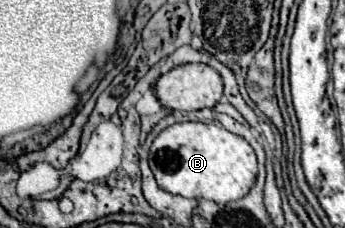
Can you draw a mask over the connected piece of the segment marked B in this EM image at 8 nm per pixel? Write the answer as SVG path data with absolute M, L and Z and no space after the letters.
M183 122L183 124L173 124L173 126L165 128L151 144L149 166L155 174L157 184L163 190L185 196L185 198L213 200L217 204L225 204L225 202L243 198L257 180L257 158L255 158L253 148L249 146L249 142L237 134L231 134L223 126L203 124L203 122Z

